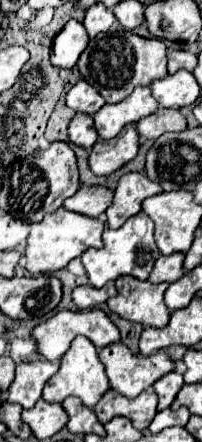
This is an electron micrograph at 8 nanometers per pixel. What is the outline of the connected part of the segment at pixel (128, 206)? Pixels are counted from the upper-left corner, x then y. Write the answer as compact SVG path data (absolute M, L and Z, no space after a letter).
M130 172L118 180L114 192L114 204L106 210L108 228L120 228L130 216L142 212L142 200L148 196L160 194L162 188L158 182L148 180L144 172Z

